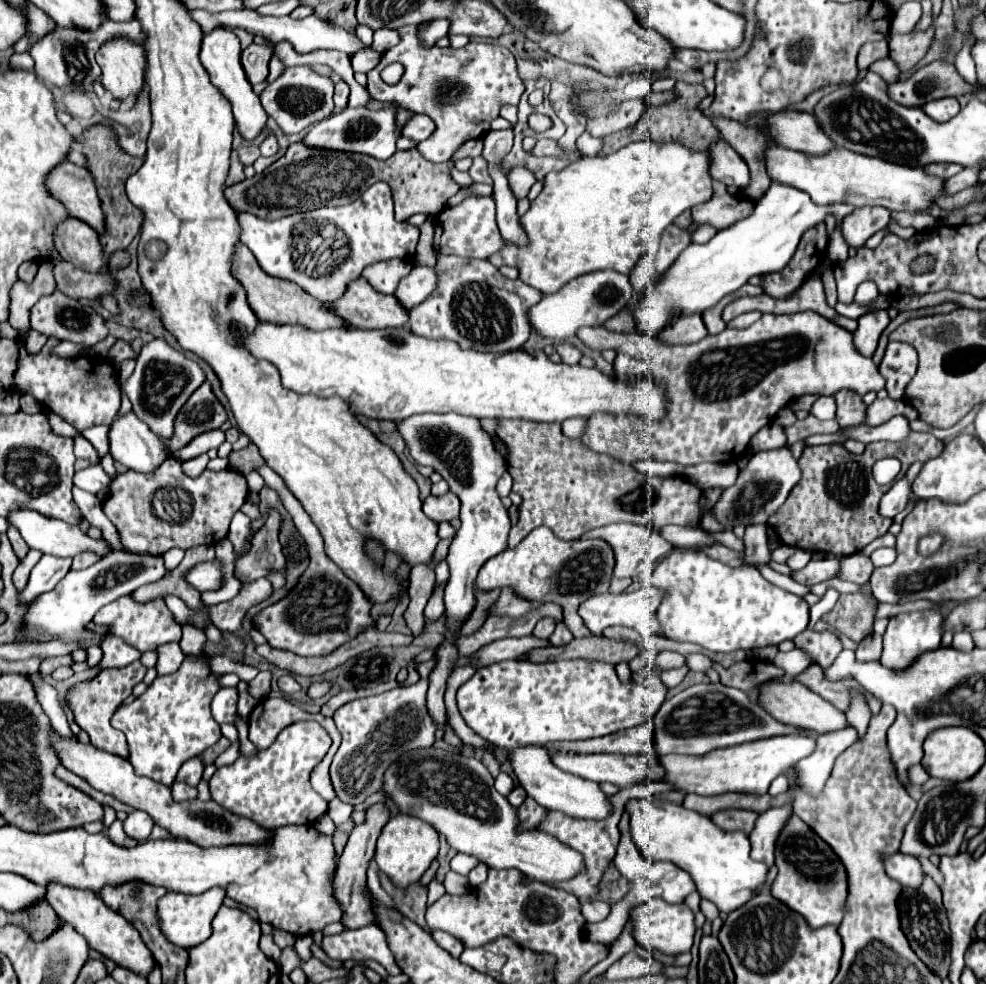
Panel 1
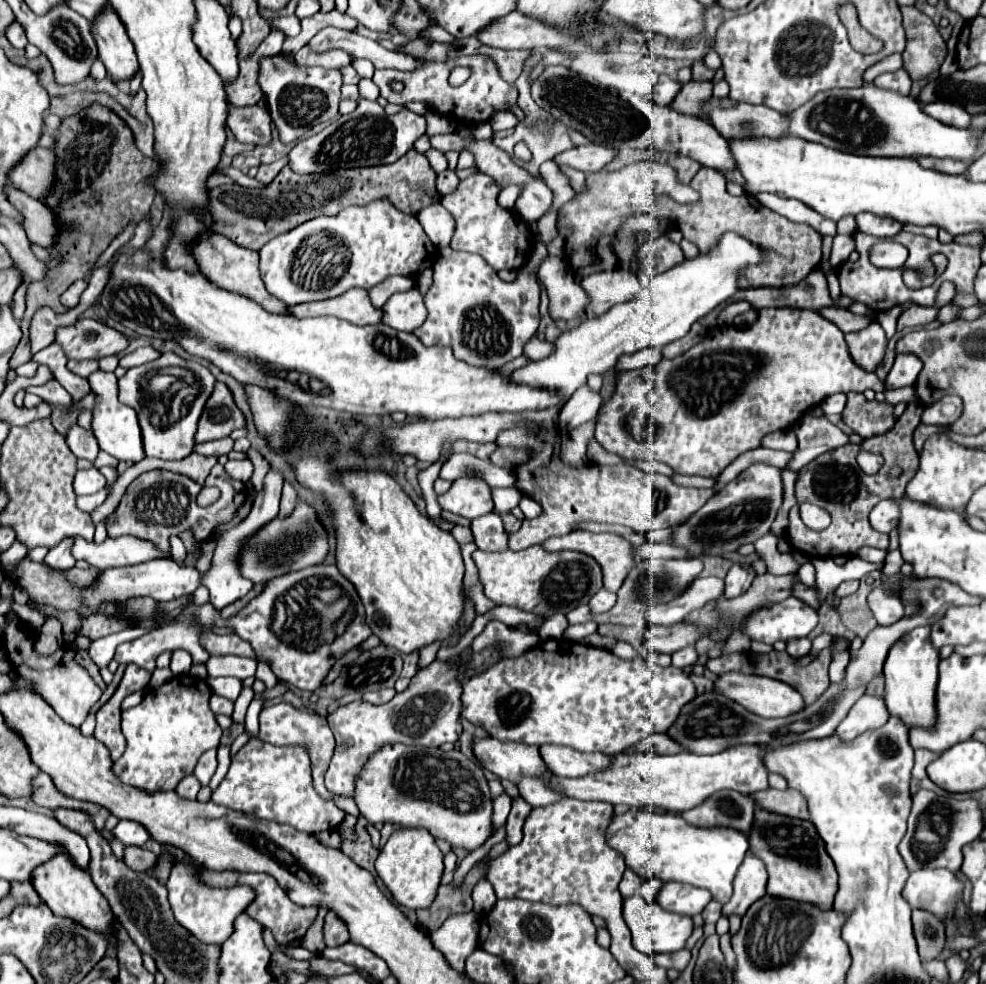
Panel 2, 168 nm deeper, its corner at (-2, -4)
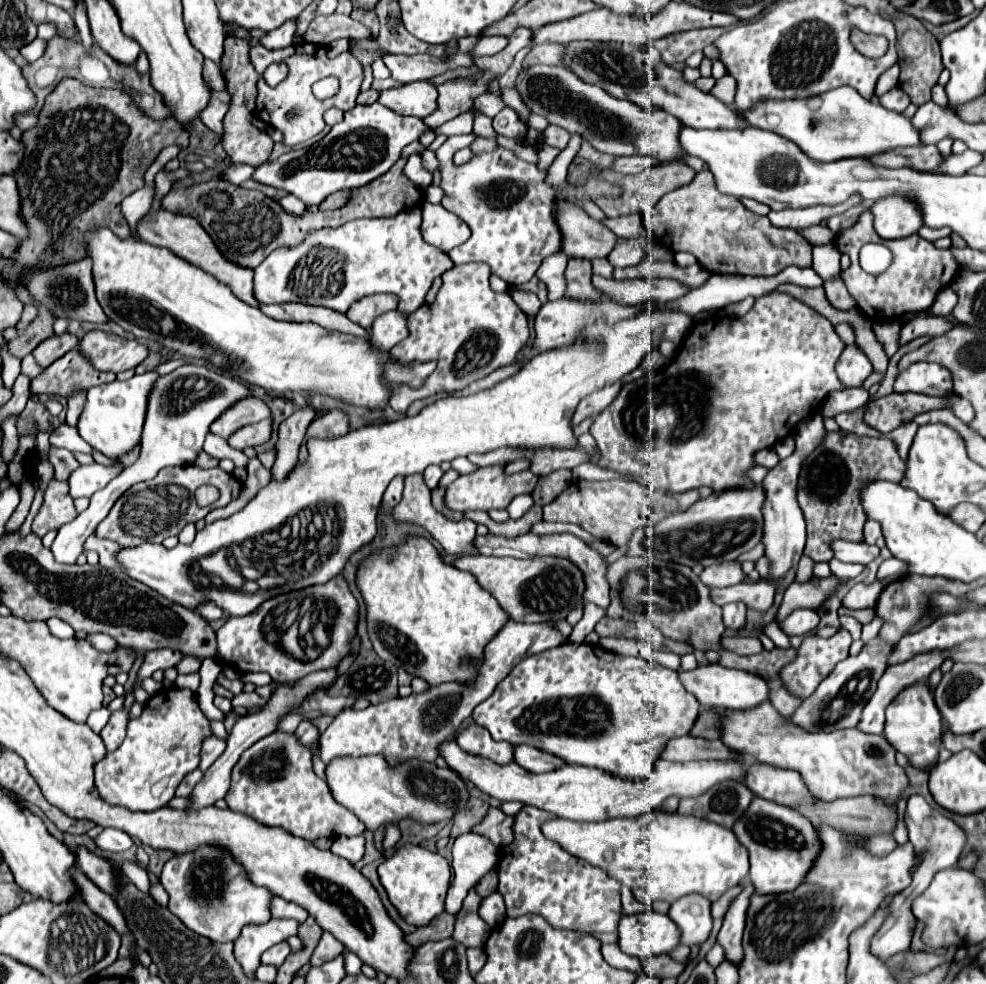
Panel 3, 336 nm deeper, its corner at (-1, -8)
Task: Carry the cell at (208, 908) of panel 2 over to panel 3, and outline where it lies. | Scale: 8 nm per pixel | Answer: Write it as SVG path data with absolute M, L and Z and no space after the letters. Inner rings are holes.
M203 844L193 852L175 854L161 872L161 884L169 892L169 910L181 918L181 922L213 940L213 942L233 942L241 934L241 928L247 924L263 924L271 920L269 900L273 894L267 888L251 884L245 868L233 860L231 852L211 844ZM195 886L209 886L211 898L201 896Z

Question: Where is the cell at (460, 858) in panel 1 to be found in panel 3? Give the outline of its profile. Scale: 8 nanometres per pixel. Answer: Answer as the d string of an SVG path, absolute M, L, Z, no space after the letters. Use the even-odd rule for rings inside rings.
M523 806L513 822L513 842L511 848L505 848L499 858L499 892L507 906L507 916L523 916L523 914L539 914L553 928L569 928L577 932L609 932L621 920L621 900L619 900L619 882L609 878L601 868L595 868L579 858L573 858L569 852L561 850L553 840L547 840L541 832L541 824L553 818L549 812L541 812L533 806Z

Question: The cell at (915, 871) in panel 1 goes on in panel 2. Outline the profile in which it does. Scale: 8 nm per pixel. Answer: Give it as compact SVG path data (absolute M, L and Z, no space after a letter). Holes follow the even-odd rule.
M920 868L910 872L902 894L912 908L926 908L942 916L948 910L954 912L954 902L962 896L962 888L964 884L958 876L944 868Z

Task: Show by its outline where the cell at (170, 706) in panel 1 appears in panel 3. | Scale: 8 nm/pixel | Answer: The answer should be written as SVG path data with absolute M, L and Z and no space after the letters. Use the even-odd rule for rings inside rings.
M181 688L161 690L159 694L147 700L143 714L129 722L127 738L123 740L123 744L115 752L109 752L95 766L95 786L99 790L99 796L103 796L107 804L123 806L133 812L153 812L157 808L163 808L175 796L175 790L181 784L183 776L199 766L201 742L207 736L211 736L209 720L201 712L195 692L181 690Z

